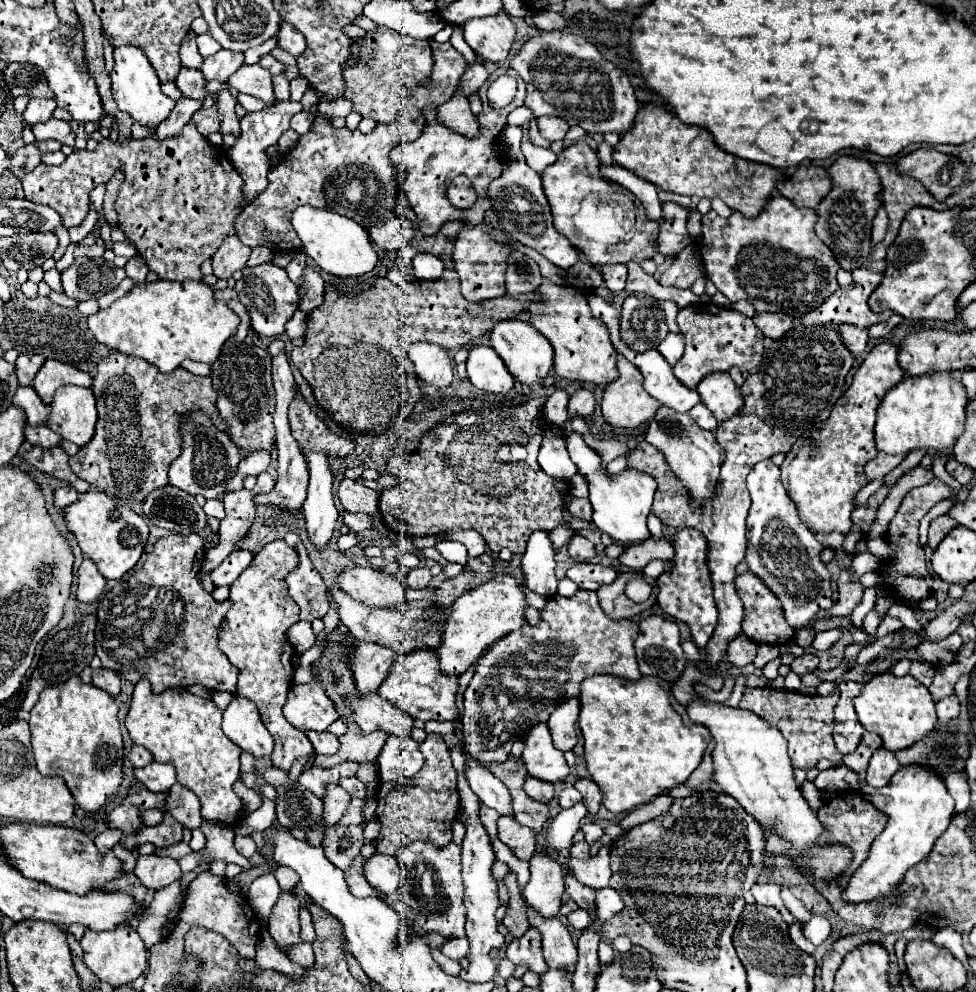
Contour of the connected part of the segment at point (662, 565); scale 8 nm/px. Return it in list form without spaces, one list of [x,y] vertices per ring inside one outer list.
[[[651,560],[651,562],[643,568],[643,574],[645,574],[647,578],[655,580],[655,578],[659,578],[661,574],[671,572],[671,570],[673,570],[673,566],[675,566],[675,562],[673,562],[673,560]]]

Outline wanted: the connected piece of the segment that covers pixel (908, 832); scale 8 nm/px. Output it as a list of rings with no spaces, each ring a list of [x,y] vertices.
[[[909,764],[907,768],[901,766],[885,788],[865,786],[861,788],[861,794],[877,810],[885,812],[889,822],[885,830],[873,840],[871,854],[855,870],[847,888],[843,890],[843,898],[847,902],[869,902],[879,896],[893,898],[897,882],[911,866],[919,864],[931,852],[935,840],[947,830],[955,812],[955,800],[947,792],[943,778],[935,776],[931,768],[923,768],[921,764]]]

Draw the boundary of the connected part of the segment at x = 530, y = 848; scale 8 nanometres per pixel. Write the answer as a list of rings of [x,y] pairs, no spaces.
[[[511,816],[499,818],[499,840],[503,840],[519,860],[531,860],[535,854],[535,832],[517,824]]]

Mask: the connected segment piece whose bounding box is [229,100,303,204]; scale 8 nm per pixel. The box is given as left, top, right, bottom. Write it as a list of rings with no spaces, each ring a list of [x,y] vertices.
[[[275,102],[271,108],[265,108],[261,112],[247,112],[241,120],[241,136],[237,140],[237,144],[229,150],[229,158],[235,166],[235,170],[241,174],[241,178],[245,180],[243,186],[243,194],[245,194],[245,204],[249,204],[249,200],[253,200],[259,192],[263,192],[263,188],[267,186],[267,172],[269,172],[269,158],[265,156],[265,148],[271,144],[277,144],[279,136],[289,128],[289,120],[293,114],[301,112],[303,106],[301,102]]]

